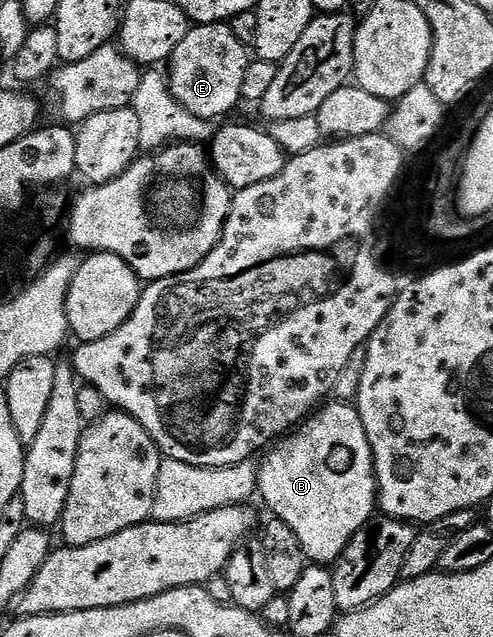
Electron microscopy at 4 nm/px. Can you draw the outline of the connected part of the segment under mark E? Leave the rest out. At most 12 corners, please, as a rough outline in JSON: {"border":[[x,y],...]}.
{"border":[[230,23],[188,30],[165,75],[189,114],[241,104],[248,45]]}

